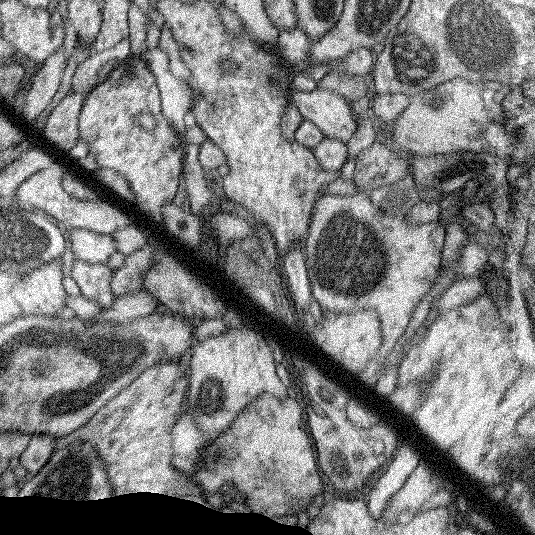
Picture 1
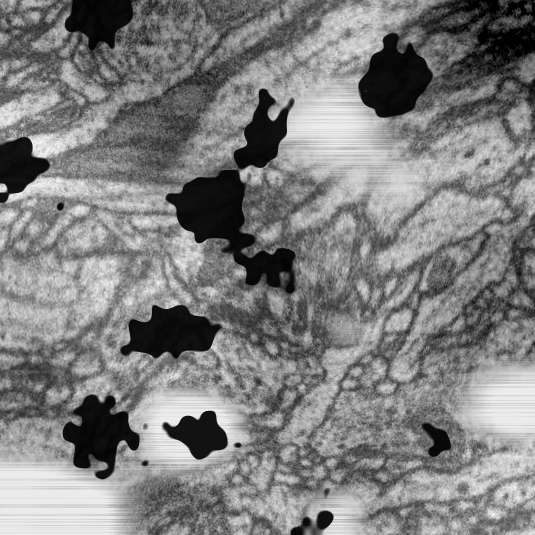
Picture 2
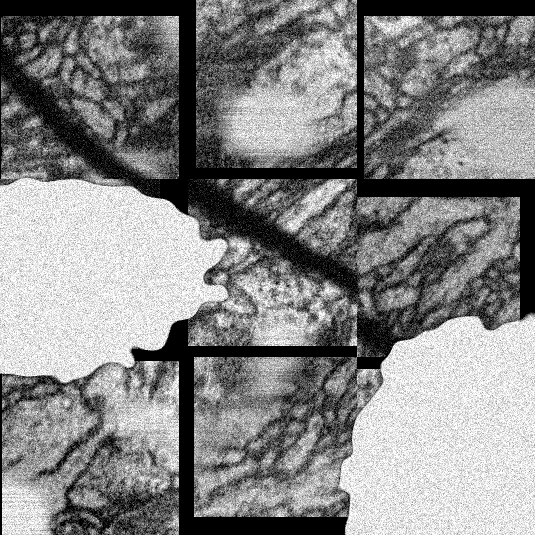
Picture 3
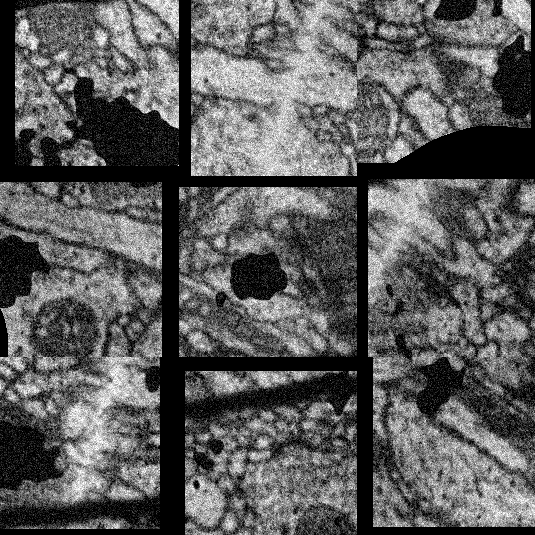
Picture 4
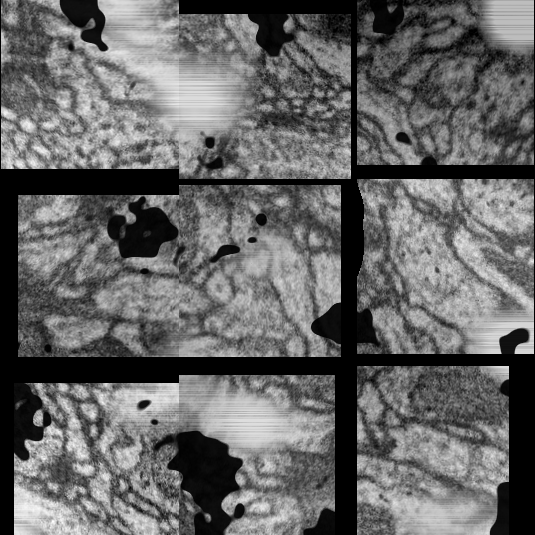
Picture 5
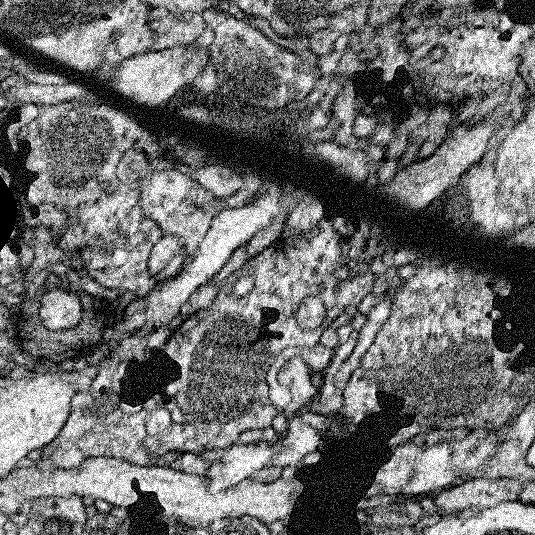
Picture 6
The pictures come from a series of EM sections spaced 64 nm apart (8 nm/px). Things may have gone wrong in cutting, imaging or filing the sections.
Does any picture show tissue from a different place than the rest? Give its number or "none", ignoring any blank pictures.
1

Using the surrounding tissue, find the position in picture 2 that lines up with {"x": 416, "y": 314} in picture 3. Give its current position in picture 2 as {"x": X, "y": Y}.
{"x": 420, "y": 332}

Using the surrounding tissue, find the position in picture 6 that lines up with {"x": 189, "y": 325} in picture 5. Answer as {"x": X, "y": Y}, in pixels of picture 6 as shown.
{"x": 177, "y": 461}

